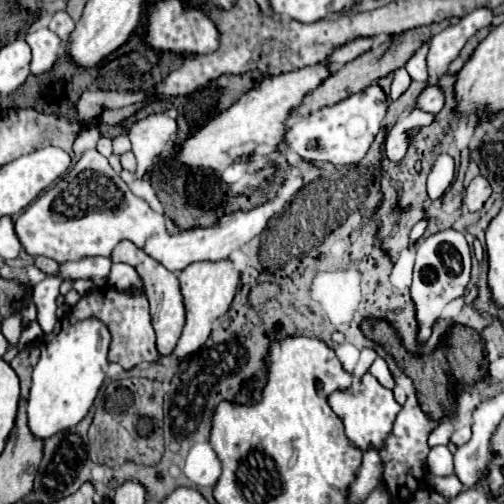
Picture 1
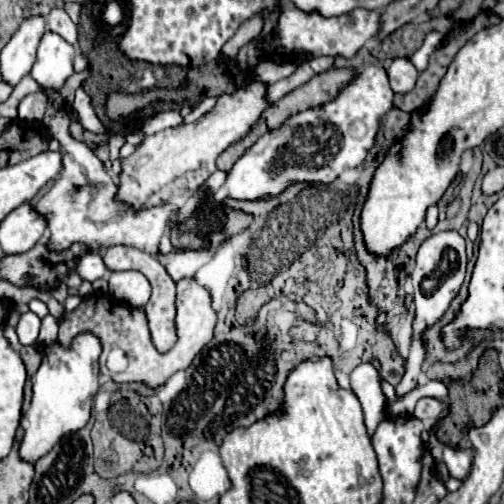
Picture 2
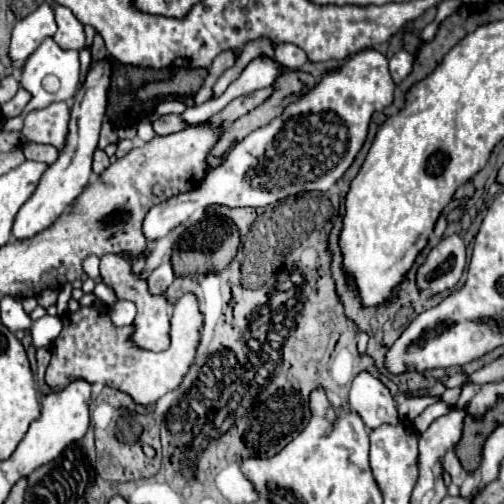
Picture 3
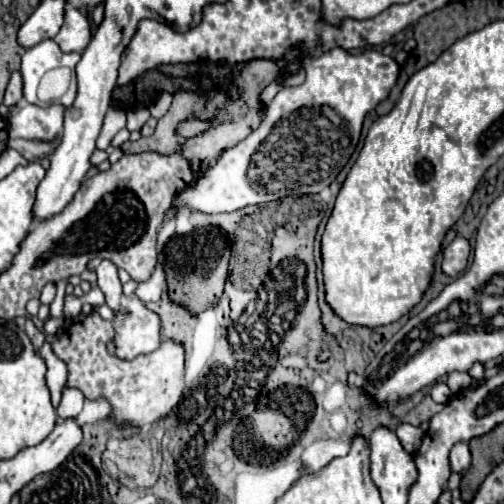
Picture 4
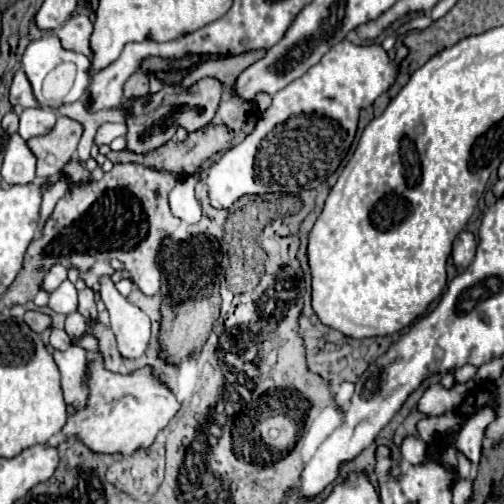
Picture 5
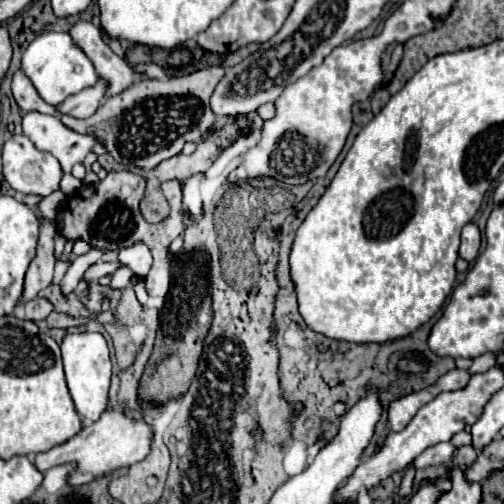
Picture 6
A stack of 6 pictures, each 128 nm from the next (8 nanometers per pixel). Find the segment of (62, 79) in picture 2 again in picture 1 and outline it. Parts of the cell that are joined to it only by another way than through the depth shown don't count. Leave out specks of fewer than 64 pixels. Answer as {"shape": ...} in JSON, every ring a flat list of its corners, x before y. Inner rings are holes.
{"shape":[[40,28,28,34,26,42,32,48,32,64,30,64,32,74,34,76,48,74,54,68,58,54,64,48,64,42,60,40,60,36,56,36,56,32,52,32,50,28]]}

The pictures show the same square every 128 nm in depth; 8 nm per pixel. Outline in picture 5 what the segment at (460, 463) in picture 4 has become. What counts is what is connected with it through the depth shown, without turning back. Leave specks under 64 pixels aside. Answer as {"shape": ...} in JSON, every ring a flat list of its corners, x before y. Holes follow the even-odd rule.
{"shape":[[484,408,484,412,476,412,476,416,470,416,458,436,456,448,460,448,472,464,480,462,482,456,482,440,484,440,484,428,496,418,496,408]]}

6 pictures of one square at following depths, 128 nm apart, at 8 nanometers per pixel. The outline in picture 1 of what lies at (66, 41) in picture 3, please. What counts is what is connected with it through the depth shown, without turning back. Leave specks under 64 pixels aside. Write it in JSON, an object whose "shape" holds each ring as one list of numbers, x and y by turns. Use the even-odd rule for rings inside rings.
{"shape":[[56,12,50,20,50,28,62,38,62,40,68,40,68,36,74,32,74,22,72,18,66,14,66,12]]}

